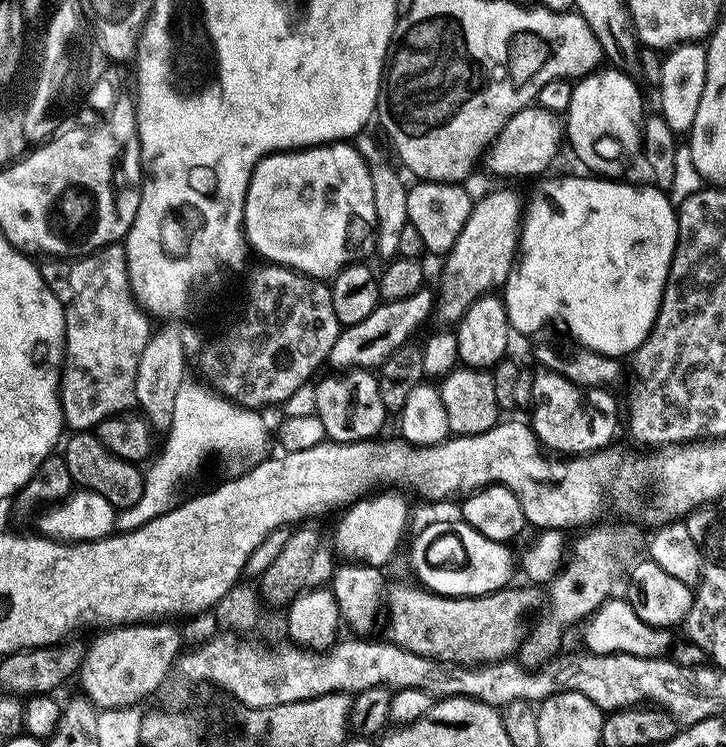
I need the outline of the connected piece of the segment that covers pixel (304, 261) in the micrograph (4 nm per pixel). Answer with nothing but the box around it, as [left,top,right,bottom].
[243,142,376,278]

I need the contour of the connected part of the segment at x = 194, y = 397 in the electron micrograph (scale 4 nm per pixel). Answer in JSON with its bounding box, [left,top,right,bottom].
[126,390,269,525]

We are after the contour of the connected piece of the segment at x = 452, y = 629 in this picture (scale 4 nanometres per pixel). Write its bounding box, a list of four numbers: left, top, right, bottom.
[382,584,528,664]

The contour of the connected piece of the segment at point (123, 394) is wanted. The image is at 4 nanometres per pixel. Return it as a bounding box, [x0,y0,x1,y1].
[39,243,150,430]

